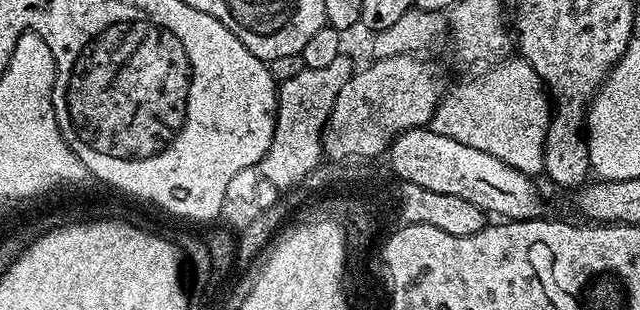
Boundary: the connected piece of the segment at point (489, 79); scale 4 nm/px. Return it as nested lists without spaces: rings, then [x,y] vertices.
[[[504,60],[497,66],[484,69],[476,78],[468,82],[459,82],[455,87],[448,89],[435,110],[433,128],[439,134],[449,136],[453,140],[461,140],[461,144],[469,144],[469,148],[477,148],[481,152],[489,152],[505,164],[517,168],[528,176],[538,175],[543,167],[543,146],[548,134],[548,125],[551,123],[553,109],[546,87],[533,72],[528,62],[522,60]]]

